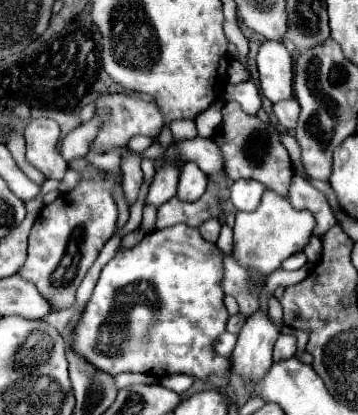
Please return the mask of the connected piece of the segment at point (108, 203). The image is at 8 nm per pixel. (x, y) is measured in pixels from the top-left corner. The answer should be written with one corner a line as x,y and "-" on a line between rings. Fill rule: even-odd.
85,157
69,161
69,169
81,175
75,189
57,197
51,205
45,205
29,233
29,257
19,271
23,279
33,281
37,289
57,309
67,309
75,303
75,291
85,273
97,259
103,245
113,237
117,221
117,203
113,189
119,183
119,175
99,169

